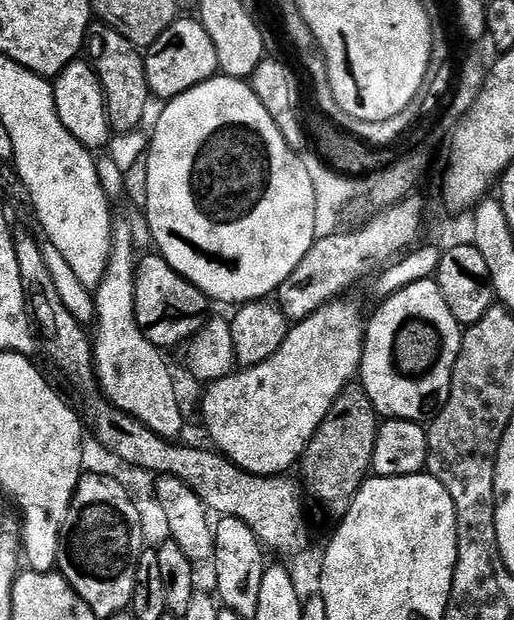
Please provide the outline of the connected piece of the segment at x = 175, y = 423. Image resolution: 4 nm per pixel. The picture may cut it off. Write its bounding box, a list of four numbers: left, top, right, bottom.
[93,246,186,441]

